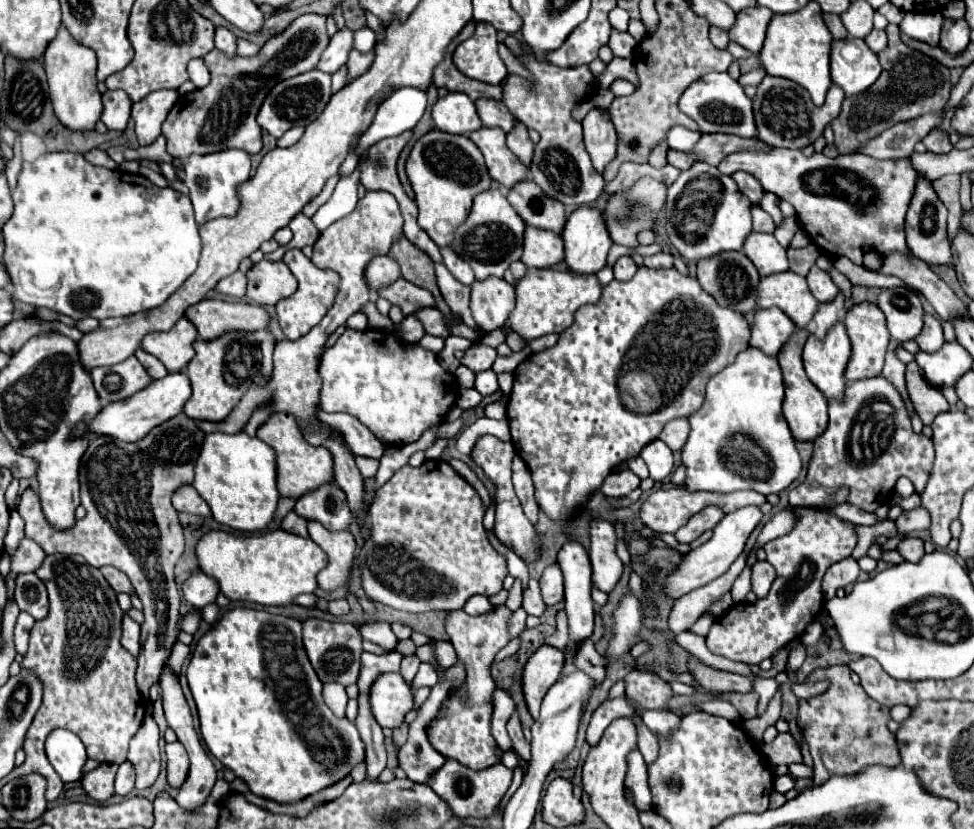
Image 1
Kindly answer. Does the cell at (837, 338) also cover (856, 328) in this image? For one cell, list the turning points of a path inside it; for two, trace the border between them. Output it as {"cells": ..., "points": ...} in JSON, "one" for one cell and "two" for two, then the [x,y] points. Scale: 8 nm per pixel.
{"cells":"two","points":[[843,323],[852,346],[852,356],[845,370],[845,376],[850,383]]}

